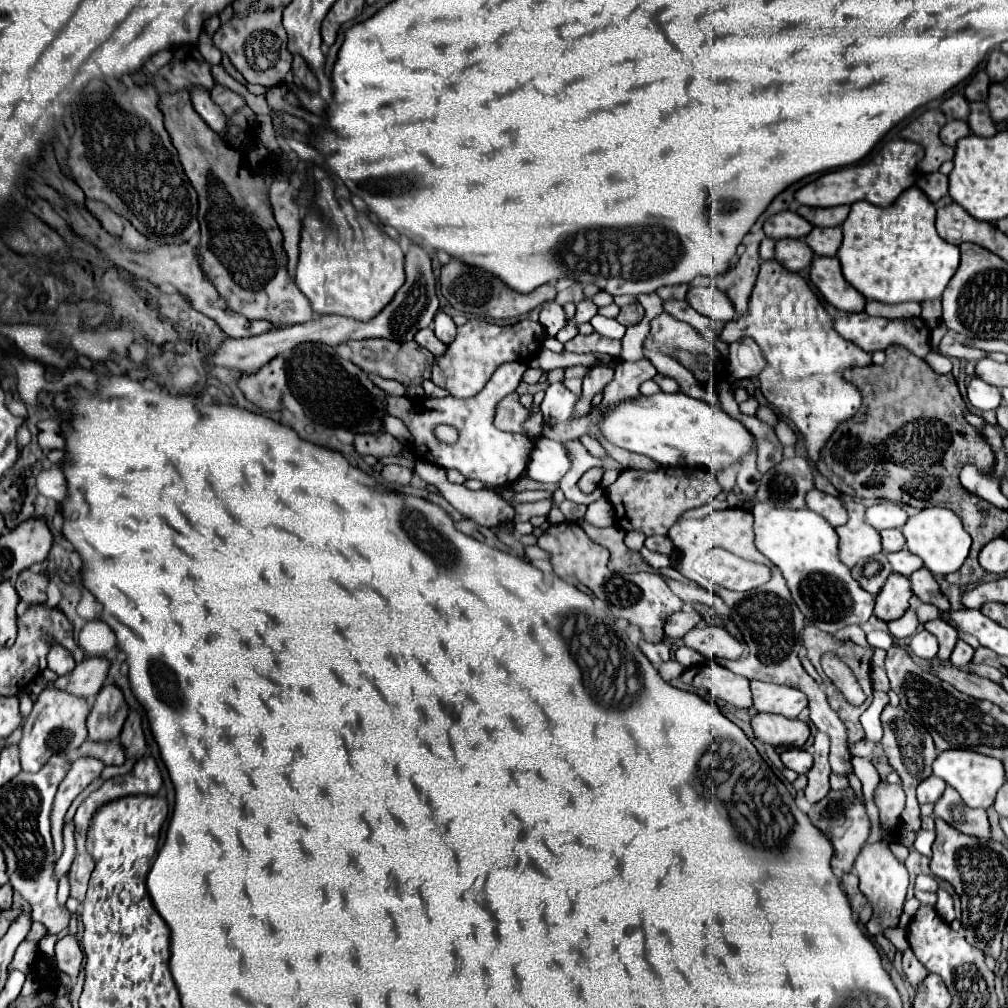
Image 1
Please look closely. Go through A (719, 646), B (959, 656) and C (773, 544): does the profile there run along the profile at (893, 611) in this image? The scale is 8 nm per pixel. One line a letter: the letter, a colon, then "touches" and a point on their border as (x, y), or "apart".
A: apart
B: apart
C: touches (873, 605)

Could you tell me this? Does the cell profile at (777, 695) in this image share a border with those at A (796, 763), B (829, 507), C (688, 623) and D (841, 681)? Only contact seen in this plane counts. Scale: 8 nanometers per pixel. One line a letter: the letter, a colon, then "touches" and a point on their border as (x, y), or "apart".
A: apart
B: apart
C: apart
D: apart

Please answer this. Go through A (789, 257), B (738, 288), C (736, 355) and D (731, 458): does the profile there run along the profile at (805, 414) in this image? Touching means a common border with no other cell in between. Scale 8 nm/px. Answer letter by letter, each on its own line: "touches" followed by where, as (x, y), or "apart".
A: touches (784, 266)
B: touches (751, 291)
C: touches (760, 350)
D: apart

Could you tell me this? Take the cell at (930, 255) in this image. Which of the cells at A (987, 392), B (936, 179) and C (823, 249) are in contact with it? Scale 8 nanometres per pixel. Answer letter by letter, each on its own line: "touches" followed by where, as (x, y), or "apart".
A: apart
B: touches (925, 193)
C: touches (841, 240)

